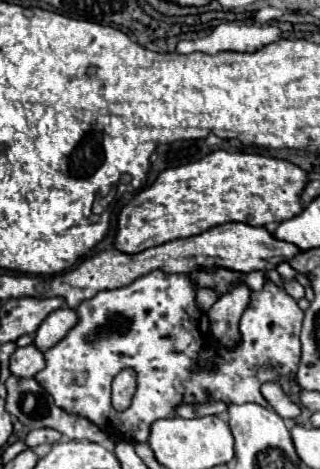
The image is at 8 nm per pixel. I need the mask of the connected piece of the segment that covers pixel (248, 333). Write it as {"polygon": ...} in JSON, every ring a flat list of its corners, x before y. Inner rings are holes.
{"polygon":[[161,271,147,273,135,279,127,287,101,291,93,299,83,301,77,309,79,323,51,349,45,351,45,369,35,377,41,381,43,389,55,399,55,405,65,409,67,413,81,415,93,421,101,431,131,441,143,443,149,437,149,425,161,417,173,417,175,407,179,403,197,403,205,401,205,391,213,395,217,401,225,403,257,403,267,405,261,397,259,387,265,381,279,381,287,395,299,403,299,385,293,379,297,371,297,361,301,359,301,343,299,331,303,321,303,311,297,301,289,297,275,283,265,283,263,291,253,293,247,311,241,317,241,341,235,349,225,349,219,341,213,339,209,331,209,319,195,305,195,289,191,279,185,275,169,275],[131,367,137,371,137,391,131,399,131,405,125,411,115,411,111,401,111,381,121,369]]}

